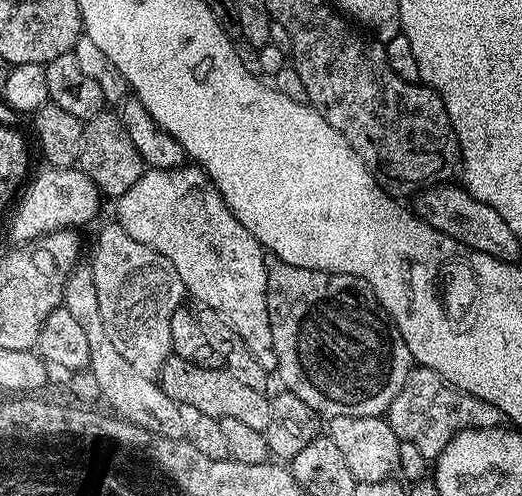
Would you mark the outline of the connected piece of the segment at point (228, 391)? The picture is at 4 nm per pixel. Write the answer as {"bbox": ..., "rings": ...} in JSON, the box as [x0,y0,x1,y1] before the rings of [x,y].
{"bbox":[157,355,271,433],"rings":[[[172,355],[165,359],[157,380],[165,395],[169,395],[169,399],[178,405],[198,407],[204,415],[213,415],[219,419],[237,419],[248,427],[253,427],[253,431],[266,433],[269,427],[271,397],[262,389],[241,383],[241,379],[237,379],[237,375],[230,373],[226,367],[210,369]]]}

